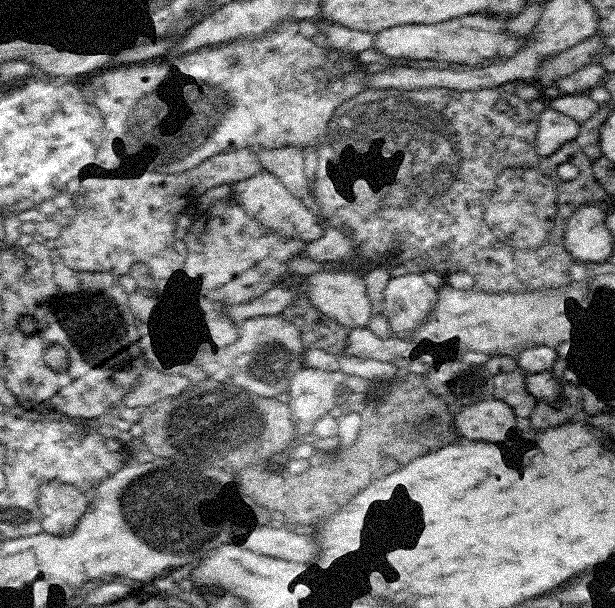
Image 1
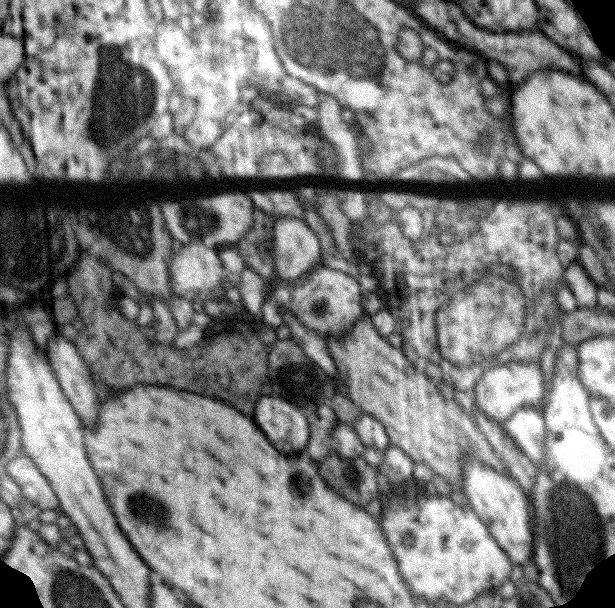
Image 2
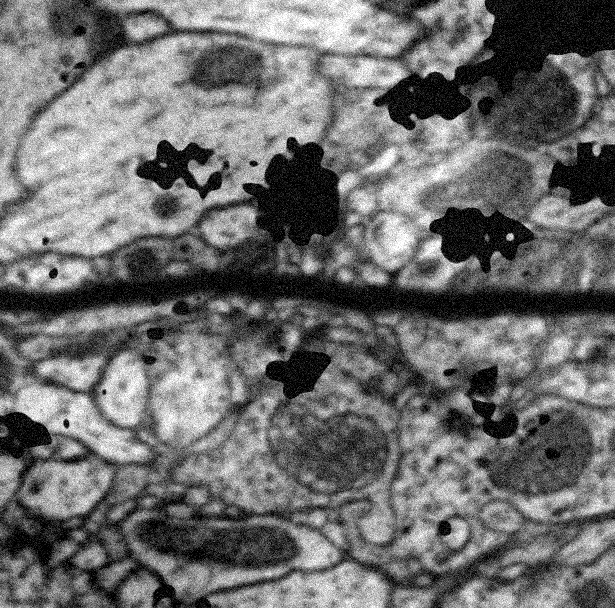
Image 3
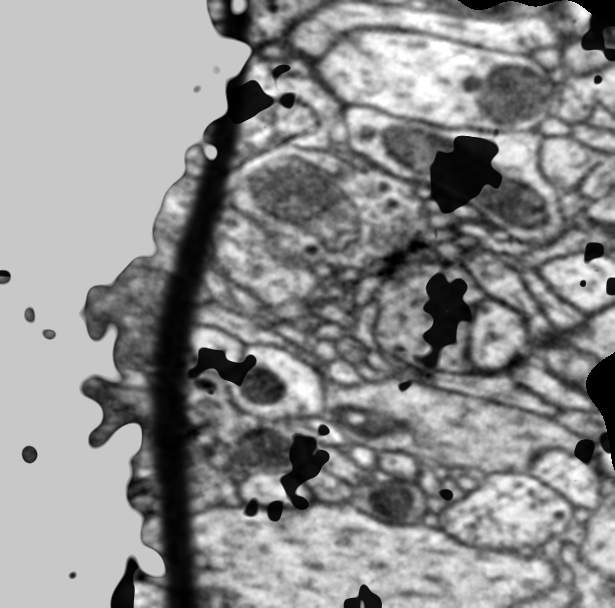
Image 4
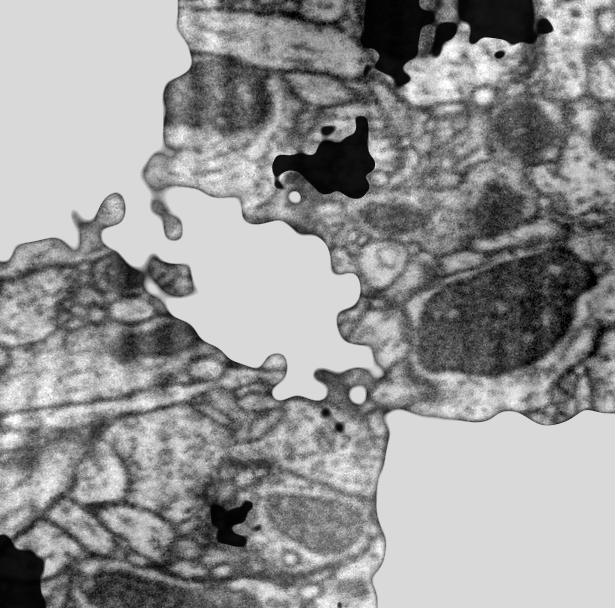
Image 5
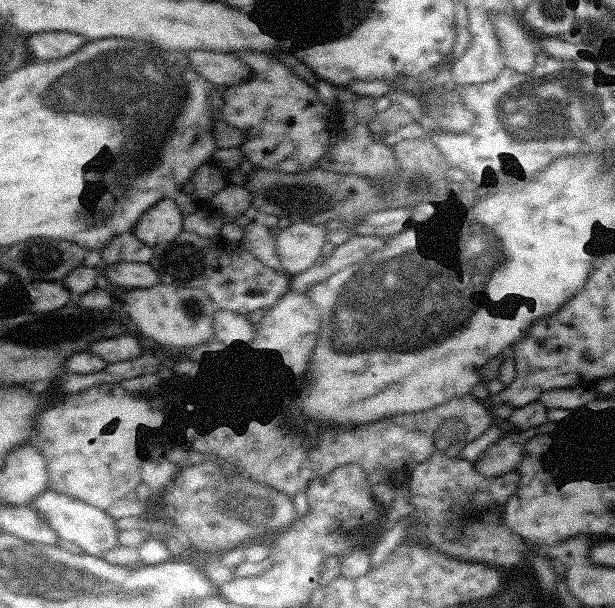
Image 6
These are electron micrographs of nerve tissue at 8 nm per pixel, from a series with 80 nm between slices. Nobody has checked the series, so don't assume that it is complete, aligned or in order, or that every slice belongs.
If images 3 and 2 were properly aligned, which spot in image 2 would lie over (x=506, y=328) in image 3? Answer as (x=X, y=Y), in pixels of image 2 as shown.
(x=261, y=141)

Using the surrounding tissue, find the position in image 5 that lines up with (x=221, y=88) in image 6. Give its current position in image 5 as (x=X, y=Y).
(x=301, y=105)

